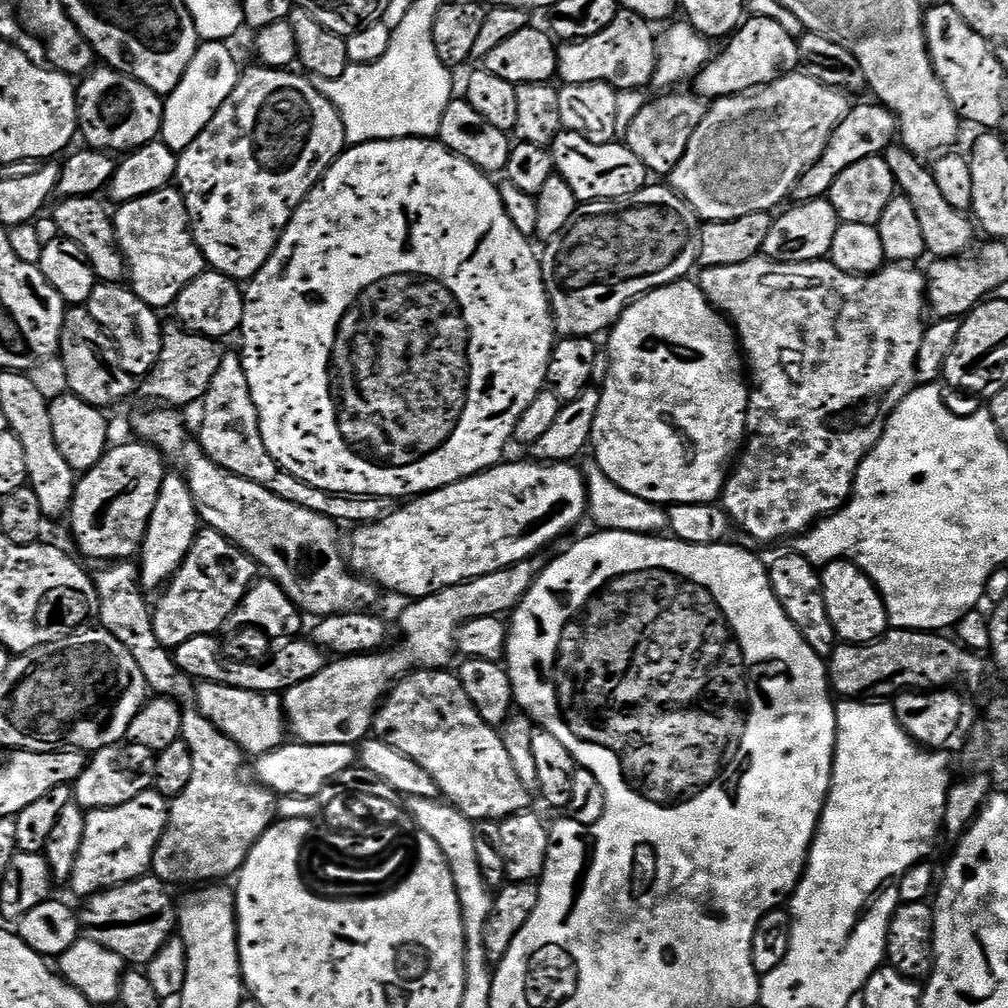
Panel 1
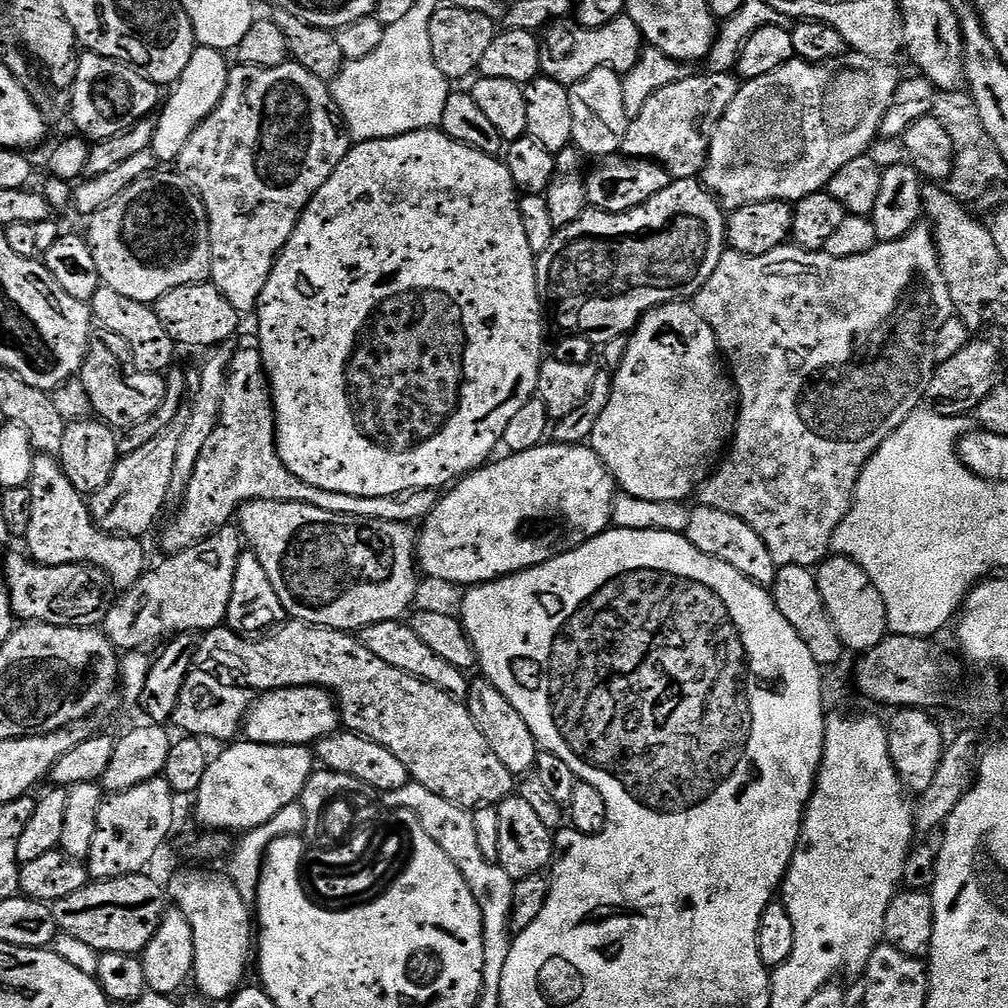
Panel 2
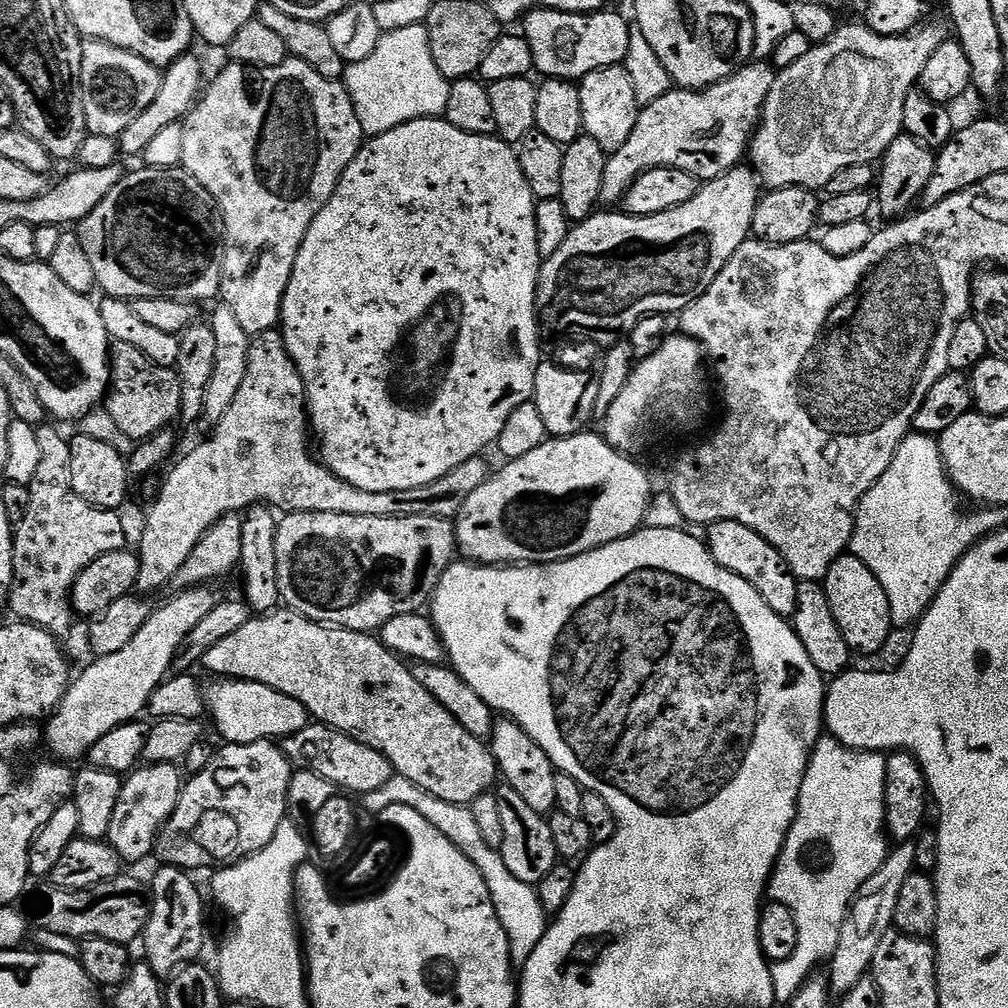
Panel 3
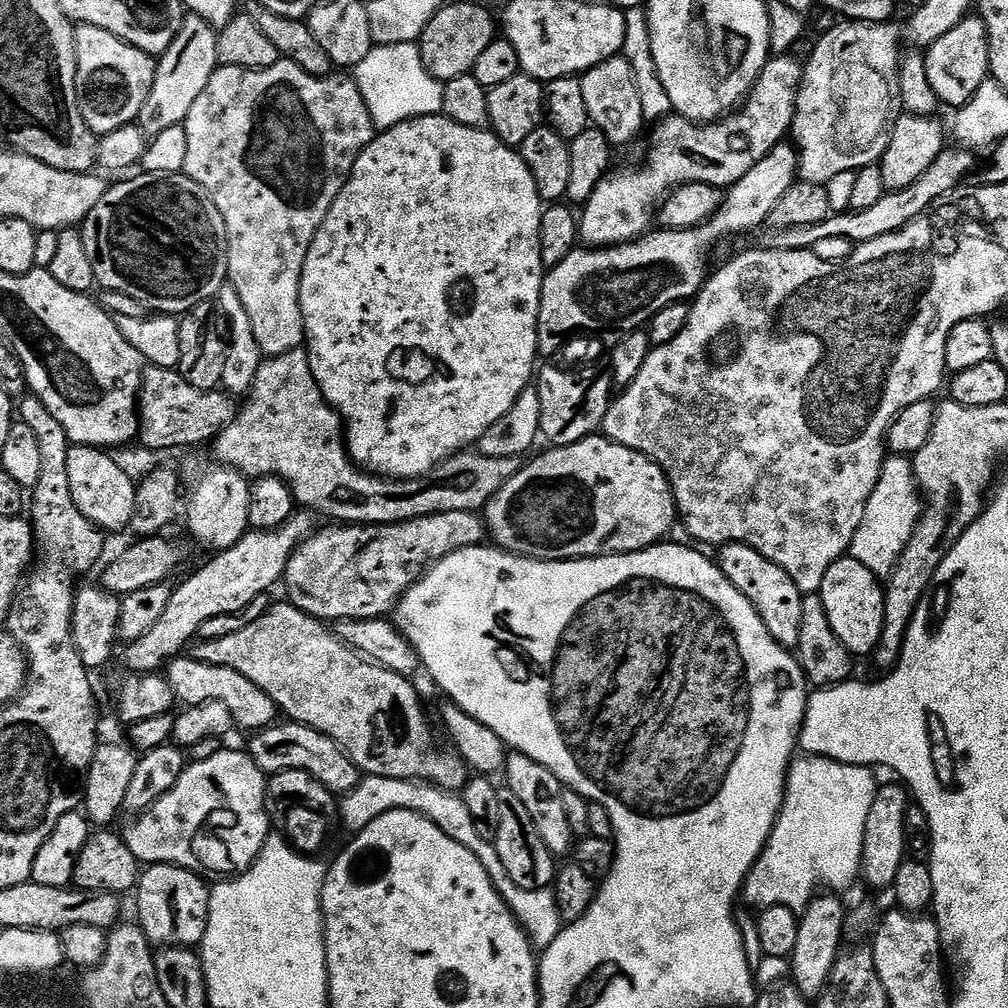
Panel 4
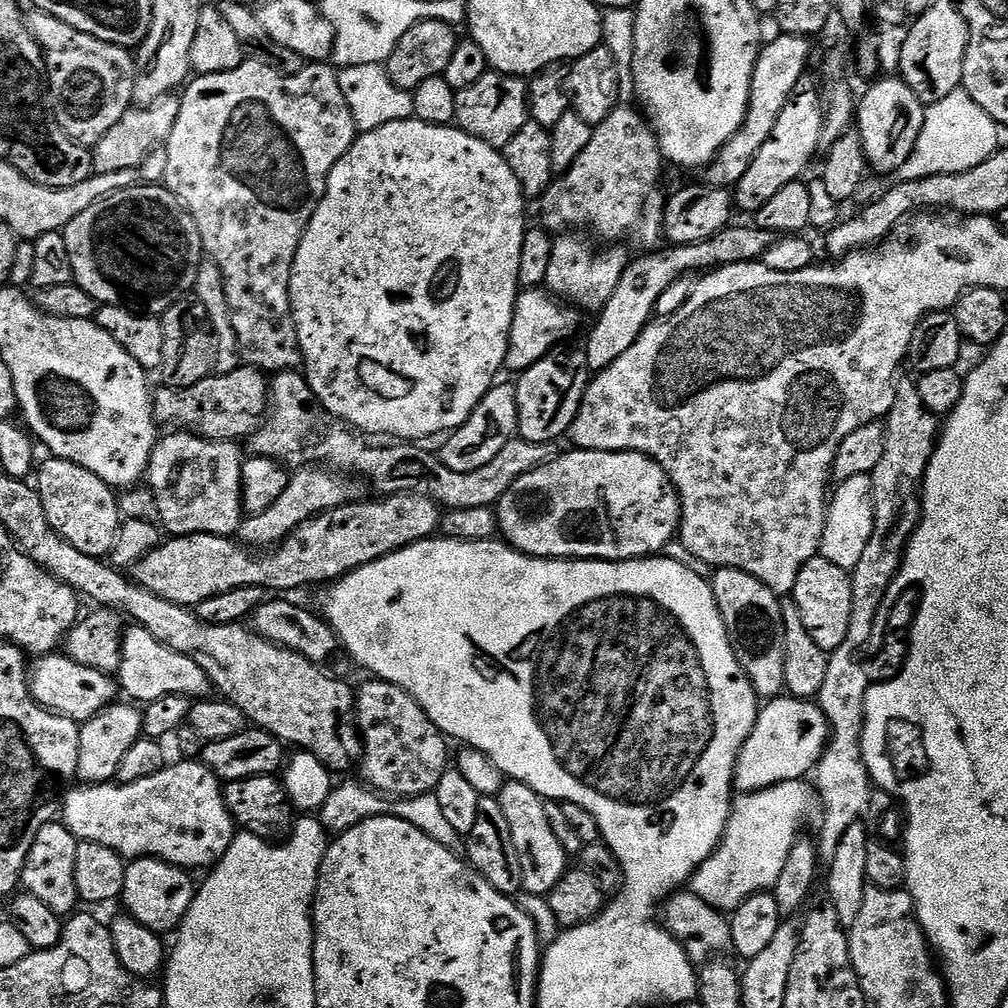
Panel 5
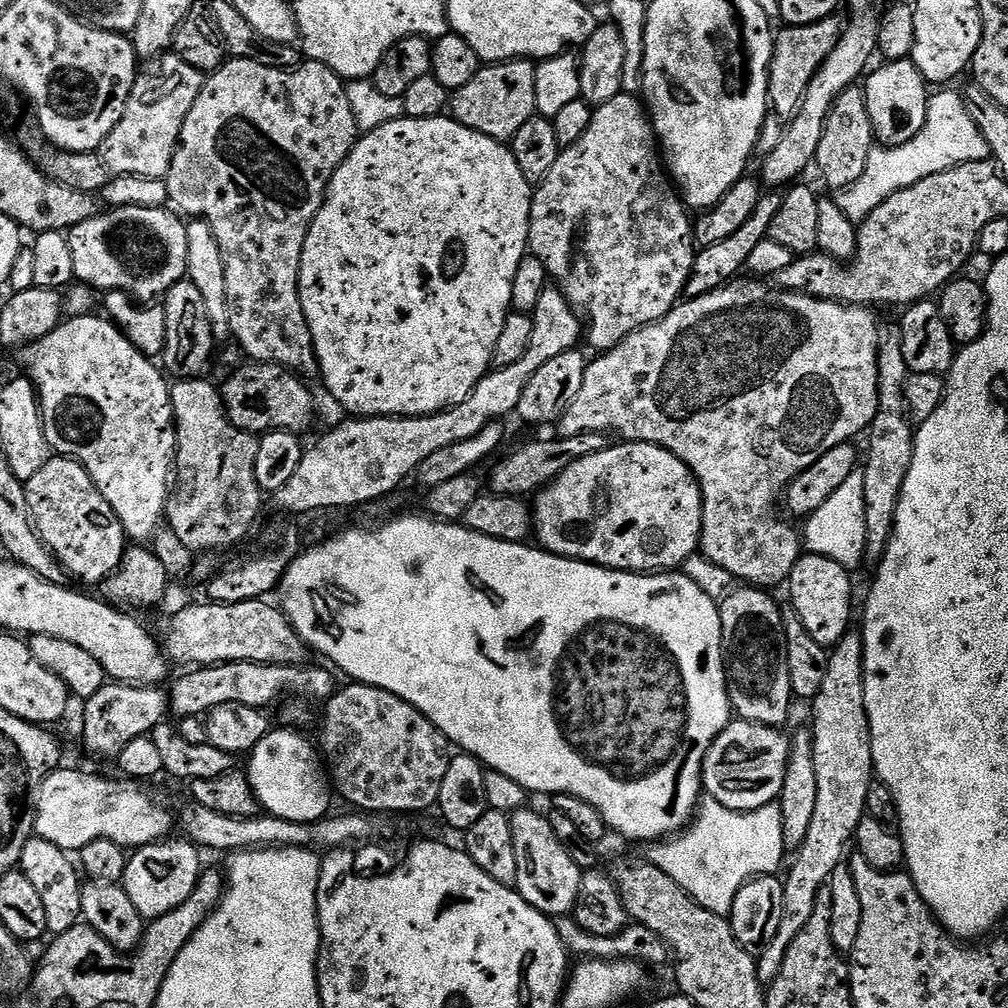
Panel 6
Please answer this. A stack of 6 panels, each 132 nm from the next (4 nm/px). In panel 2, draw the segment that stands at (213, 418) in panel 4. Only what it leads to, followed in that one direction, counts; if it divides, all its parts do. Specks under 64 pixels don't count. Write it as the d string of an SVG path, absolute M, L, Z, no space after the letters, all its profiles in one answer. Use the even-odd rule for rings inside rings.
M103 330L93 331L88 340L88 353L78 381L90 396L93 413L113 430L127 430L150 418L162 406L168 389L168 381L161 373L138 370L130 346L118 334Z

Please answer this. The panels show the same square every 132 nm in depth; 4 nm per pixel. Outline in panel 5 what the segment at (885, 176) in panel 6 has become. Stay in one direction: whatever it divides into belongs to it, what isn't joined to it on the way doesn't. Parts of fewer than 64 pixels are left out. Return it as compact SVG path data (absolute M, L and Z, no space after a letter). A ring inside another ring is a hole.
M963 87L956 88L954 94L946 94L942 102L934 102L925 107L922 134L918 134L918 142L910 158L906 158L906 162L902 162L900 169L894 173L895 179L900 182L921 180L927 176L949 176L974 170L974 166L982 166L982 162L990 159L1001 147L1000 135L1002 129L996 120L990 118L990 114L986 114L986 110L982 110L982 106L978 106L978 102L974 102L974 98L970 98L970 94Z

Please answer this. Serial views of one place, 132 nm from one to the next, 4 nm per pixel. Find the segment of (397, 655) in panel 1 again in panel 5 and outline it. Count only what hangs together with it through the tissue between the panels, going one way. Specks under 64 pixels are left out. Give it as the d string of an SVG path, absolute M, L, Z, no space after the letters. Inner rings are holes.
M139 626L125 631L122 636L122 651L120 654L120 670L118 673L118 684L133 701L144 700L151 702L158 698L167 696L187 696L189 698L204 698L209 695L210 681L207 674L186 654L178 654L170 650L154 634L150 634ZM209 688L209 692L208 692ZM136 699L136 700L135 700Z

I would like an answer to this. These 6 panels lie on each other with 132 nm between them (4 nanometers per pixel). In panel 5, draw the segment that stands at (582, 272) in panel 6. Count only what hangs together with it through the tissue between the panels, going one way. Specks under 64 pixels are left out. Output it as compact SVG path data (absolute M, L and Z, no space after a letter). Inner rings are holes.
M616 107L601 124L593 127L590 146L586 146L586 150L578 154L574 166L570 166L544 193L542 200L543 203L548 203L549 222L556 230L565 226L583 226L597 233L600 231L612 240L635 228L641 228L648 236L654 235L656 227L661 227L665 205L665 201L660 200L660 164L662 165L662 153L652 125L635 107Z

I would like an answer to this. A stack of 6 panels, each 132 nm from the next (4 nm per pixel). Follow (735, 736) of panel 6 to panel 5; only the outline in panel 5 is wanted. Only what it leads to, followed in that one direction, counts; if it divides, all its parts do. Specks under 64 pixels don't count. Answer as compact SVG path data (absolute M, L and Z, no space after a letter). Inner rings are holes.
M781 694L769 699L768 704L759 709L756 714L756 725L750 730L746 742L740 747L740 753L736 759L736 769L732 772L732 782L737 793L761 792L775 784L785 784L791 780L803 781L804 775L811 773L824 757L826 741L830 735L826 727L824 711L819 703L812 700L798 700L794 696Z

